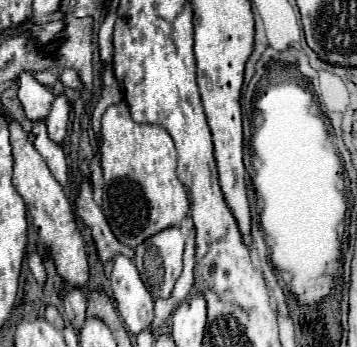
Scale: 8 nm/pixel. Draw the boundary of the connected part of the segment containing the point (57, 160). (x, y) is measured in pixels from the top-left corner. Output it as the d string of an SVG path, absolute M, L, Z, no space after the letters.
M43 119L39 123L35 123L33 127L33 133L35 133L35 149L41 153L41 157L45 159L49 171L53 173L53 177L65 185L67 181L67 163L65 163L65 155L63 155L63 149L49 139L47 135L47 129L45 129L45 123Z

